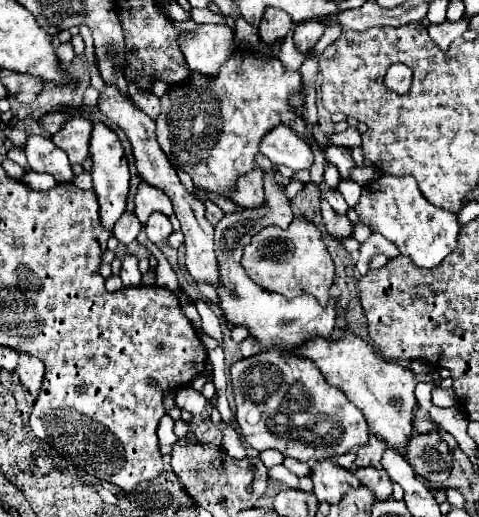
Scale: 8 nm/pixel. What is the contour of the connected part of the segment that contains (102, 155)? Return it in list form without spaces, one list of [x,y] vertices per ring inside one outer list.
[[[94,123],[92,137],[90,137],[90,159],[92,159],[90,173],[94,179],[94,191],[96,191],[98,203],[100,203],[100,219],[102,219],[102,225],[110,231],[126,209],[130,173],[128,173],[128,161],[126,161],[124,149],[120,145],[120,139],[104,123]]]

